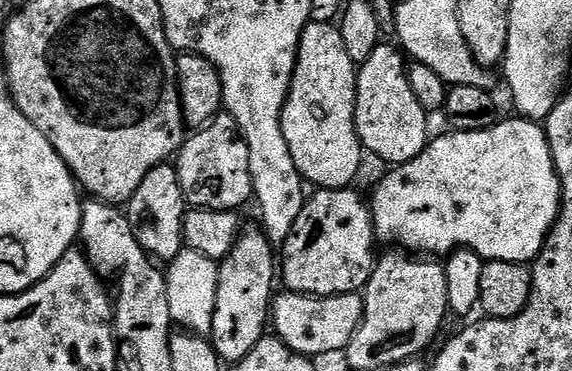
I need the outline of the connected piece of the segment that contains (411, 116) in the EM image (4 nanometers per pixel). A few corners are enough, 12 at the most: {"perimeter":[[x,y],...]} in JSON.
{"perimeter":[[381,42],[358,65],[355,129],[387,166],[427,149],[408,61]]}

